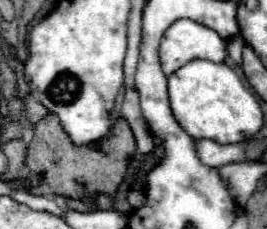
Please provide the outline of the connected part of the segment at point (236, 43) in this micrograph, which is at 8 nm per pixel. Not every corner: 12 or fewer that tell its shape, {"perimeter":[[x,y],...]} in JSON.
{"perimeter":[[240,34],[228,40],[228,54],[242,64],[242,48],[246,42]]}

